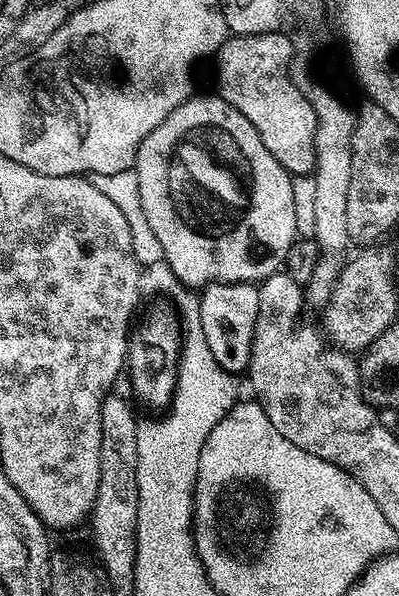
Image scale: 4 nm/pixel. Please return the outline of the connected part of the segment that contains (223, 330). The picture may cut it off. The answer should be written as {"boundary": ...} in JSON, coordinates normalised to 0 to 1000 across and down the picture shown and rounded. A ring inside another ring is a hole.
{"boundary":[[[639,475],[619,477],[516,477],[499,492],[496,515],[501,518],[501,539],[506,540],[506,560],[516,560],[516,581],[526,581],[526,594],[569,624],[602,628],[622,616],[632,601],[632,569],[637,567],[637,540],[647,540],[647,493],[649,482]]]}

